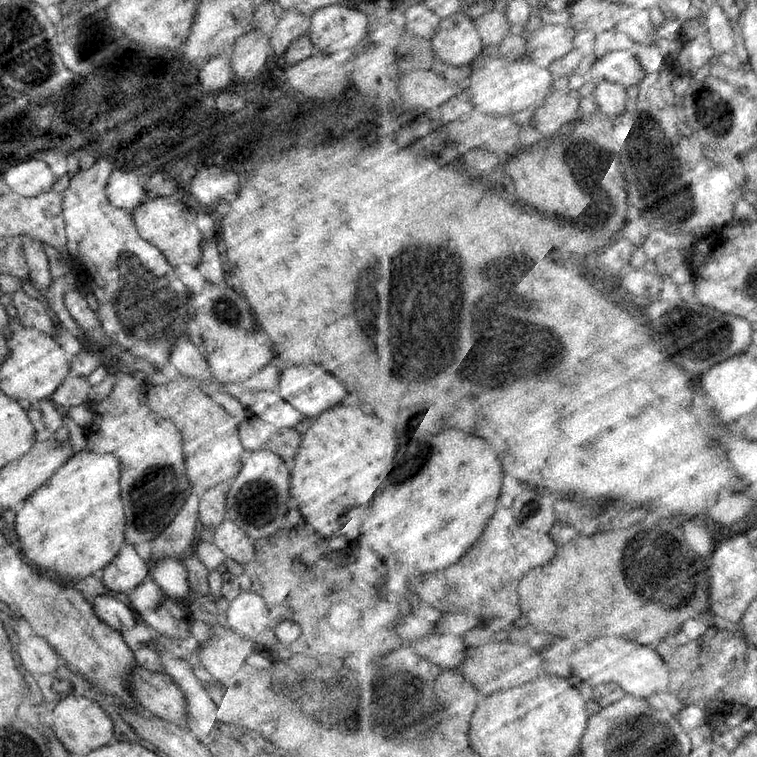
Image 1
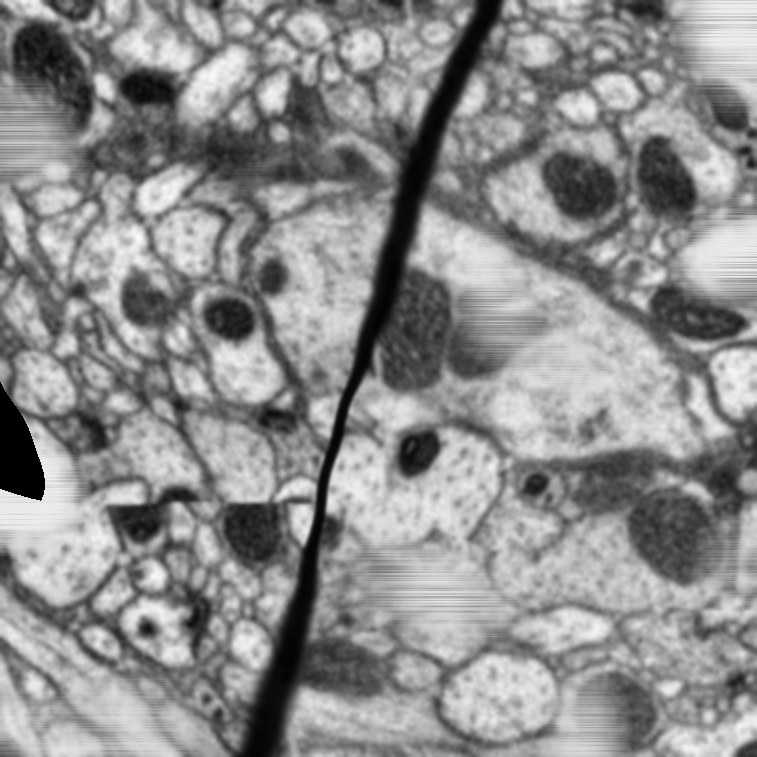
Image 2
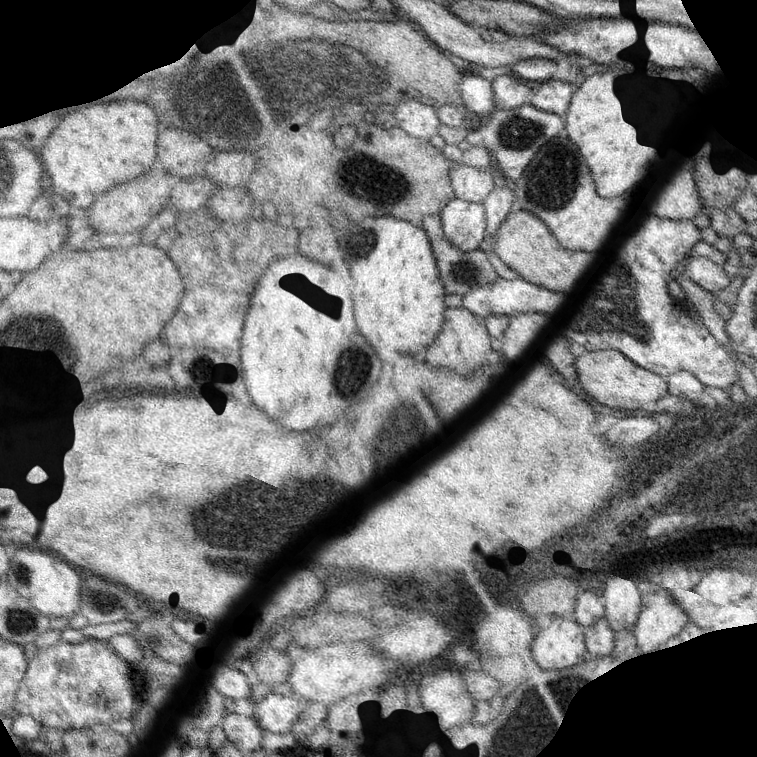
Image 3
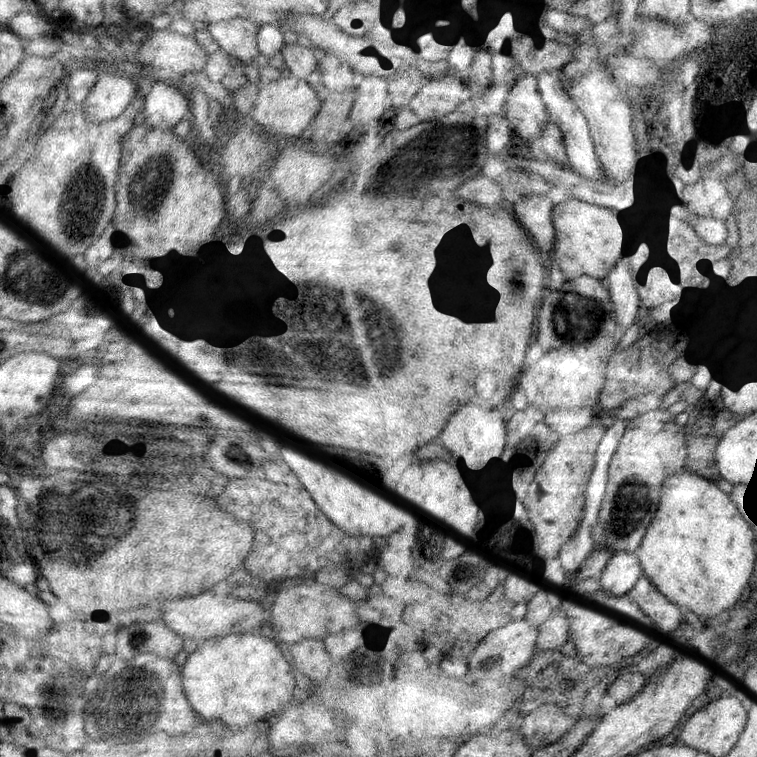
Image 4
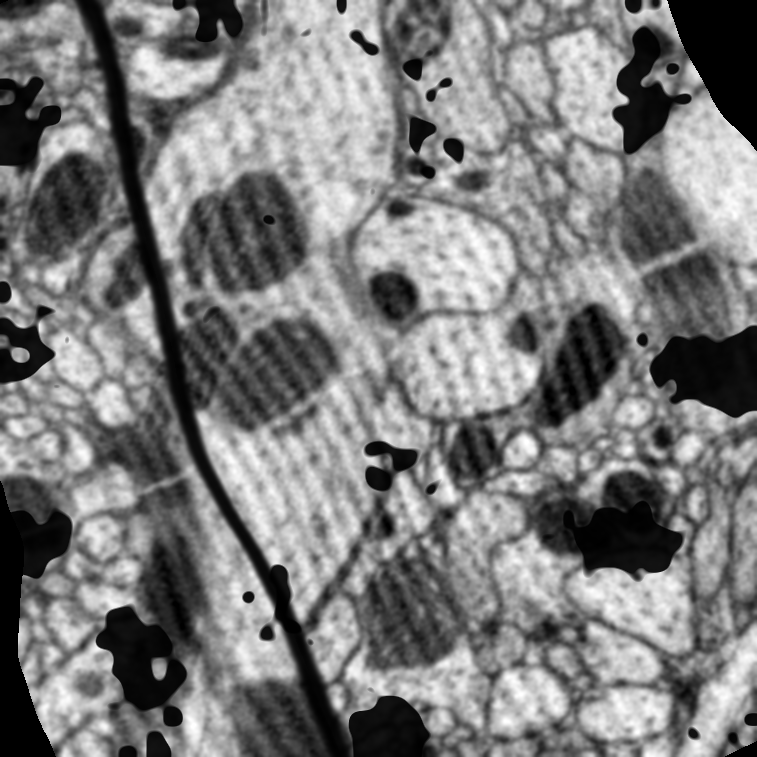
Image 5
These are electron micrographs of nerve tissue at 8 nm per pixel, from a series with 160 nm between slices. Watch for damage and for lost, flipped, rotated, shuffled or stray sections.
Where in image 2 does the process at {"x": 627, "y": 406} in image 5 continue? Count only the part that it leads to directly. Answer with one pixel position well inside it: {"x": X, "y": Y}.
{"x": 248, "y": 645}

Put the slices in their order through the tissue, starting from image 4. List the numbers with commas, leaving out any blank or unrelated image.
4, 2, 1, 3, 5

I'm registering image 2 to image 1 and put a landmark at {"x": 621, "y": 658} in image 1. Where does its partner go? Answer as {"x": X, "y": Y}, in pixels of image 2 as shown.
{"x": 596, "y": 628}

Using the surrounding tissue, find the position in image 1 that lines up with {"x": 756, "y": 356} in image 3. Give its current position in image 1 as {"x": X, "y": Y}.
{"x": 41, "y": 199}

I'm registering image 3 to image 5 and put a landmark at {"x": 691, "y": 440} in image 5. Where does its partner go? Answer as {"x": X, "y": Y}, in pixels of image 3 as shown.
{"x": 451, "y": 77}

